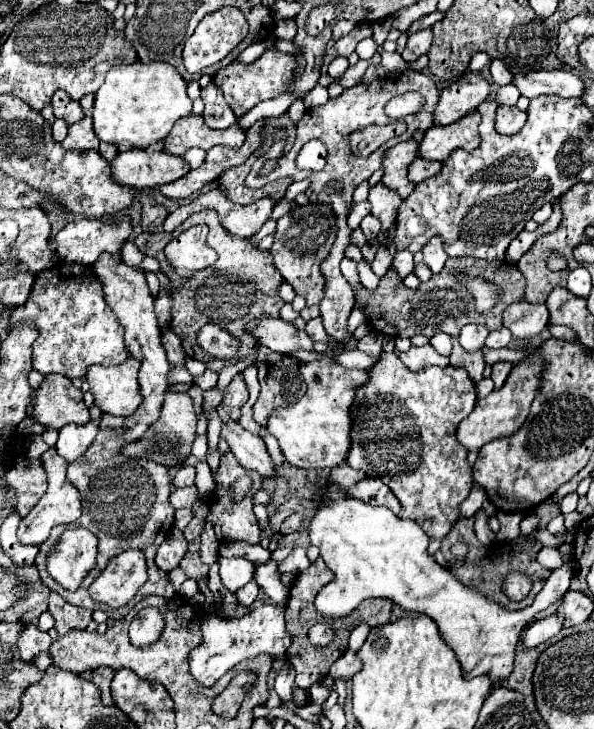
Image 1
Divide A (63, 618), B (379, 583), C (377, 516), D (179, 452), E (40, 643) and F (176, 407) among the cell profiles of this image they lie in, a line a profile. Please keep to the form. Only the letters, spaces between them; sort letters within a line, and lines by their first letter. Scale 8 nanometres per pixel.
A
B C
D F
E

